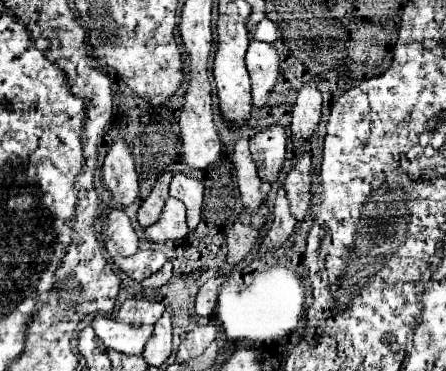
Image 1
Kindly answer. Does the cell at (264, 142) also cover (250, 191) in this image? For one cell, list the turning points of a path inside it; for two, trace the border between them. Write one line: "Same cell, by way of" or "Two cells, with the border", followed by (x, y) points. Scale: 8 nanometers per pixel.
Two cells, with the border (250, 138), (250, 152), (253, 156), (253, 159), (255, 160), (259, 177), (261, 178), (261, 181), (266, 182), (266, 184), (271, 184)

